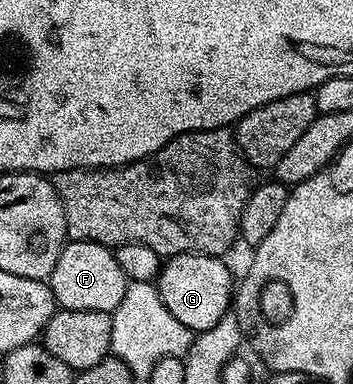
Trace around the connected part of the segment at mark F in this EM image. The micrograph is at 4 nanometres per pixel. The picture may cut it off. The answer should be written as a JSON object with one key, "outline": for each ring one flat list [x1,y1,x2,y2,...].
{"outline":[[70,240,63,244,60,258,56,258,56,266,52,266,48,283,58,308,112,313,116,306,120,306,128,281,124,270,120,270,120,262,116,262,114,252,107,245]]}

